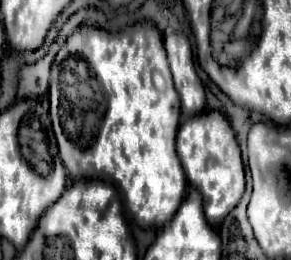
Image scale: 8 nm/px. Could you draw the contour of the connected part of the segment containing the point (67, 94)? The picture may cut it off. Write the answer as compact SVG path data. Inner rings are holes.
M143 21L143 23L135 23L135 25L129 25L117 33L109 33L97 25L87 25L87 23L81 23L71 37L67 37L65 45L59 49L59 53L55 55L53 59L53 65L51 65L51 85L49 85L49 115L51 115L51 123L53 123L53 133L57 137L57 147L59 147L59 157L63 161L63 165L69 169L69 175L73 179L81 179L83 177L91 177L91 175L109 175L117 187L123 191L125 195L125 205L129 211L135 211L133 217L135 221L149 229L157 229L157 227L163 227L171 217L173 213L177 211L183 195L185 195L185 187L187 187L187 179L183 175L183 167L179 167L179 157L175 155L175 135L177 135L177 129L179 129L179 119L181 119L181 103L179 103L179 95L175 91L175 85L173 85L173 79L171 79L171 71L167 67L167 53L163 51L163 37L161 37L161 31L155 27L155 23L151 21Z

